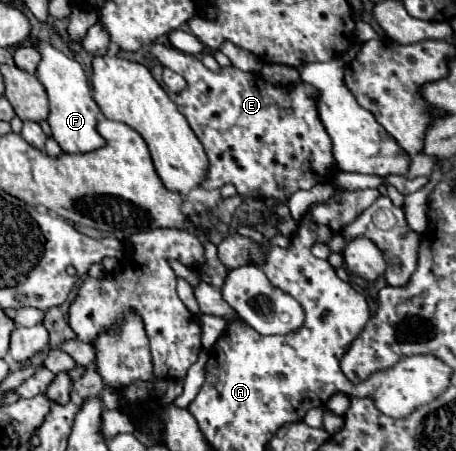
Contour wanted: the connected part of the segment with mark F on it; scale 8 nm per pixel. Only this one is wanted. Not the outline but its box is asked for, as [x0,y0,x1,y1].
[36,43,106,153]

